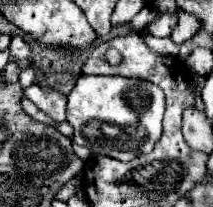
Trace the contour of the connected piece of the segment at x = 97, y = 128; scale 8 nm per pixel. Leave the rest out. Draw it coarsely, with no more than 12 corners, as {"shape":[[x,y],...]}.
{"shape":[[80,75],[72,141],[132,161],[162,135],[146,79]]}

